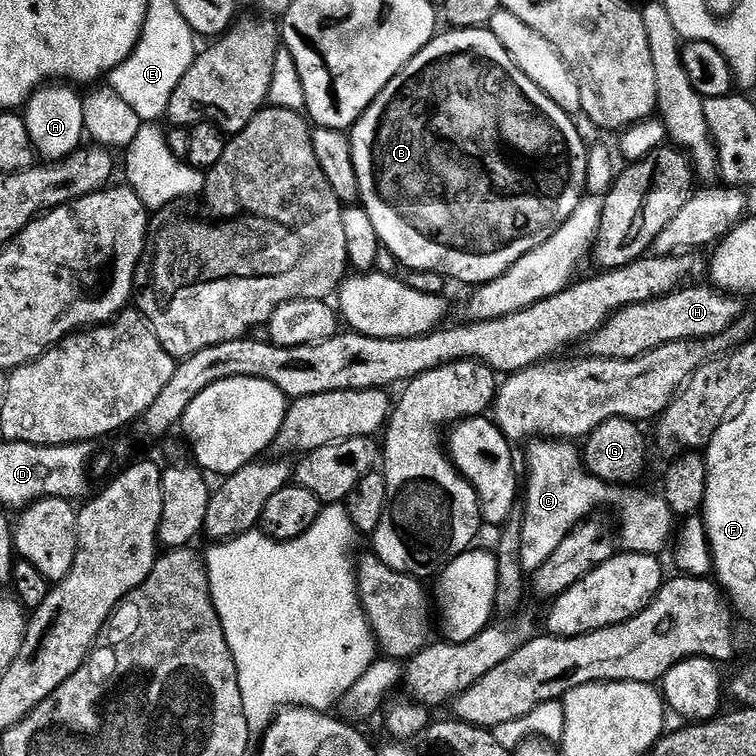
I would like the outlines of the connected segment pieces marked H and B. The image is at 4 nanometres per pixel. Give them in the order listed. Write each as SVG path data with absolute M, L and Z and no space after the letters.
M684 286L659 300L626 306L621 312L614 313L587 341L588 352L602 359L638 358L663 344L680 340L710 340L745 315L746 308L739 295L725 294L712 286L692 287Z
M487 27L452 28L432 40L404 69L400 76L393 75L383 92L365 107L361 117L350 128L354 170L360 187L359 203L370 214L374 230L381 245L388 248L412 272L438 272L449 281L461 280L464 284L479 286L498 279L503 272L513 268L530 250L542 246L542 242L557 232L574 214L574 210L586 195L584 183L588 177L588 153L584 140L576 129L569 113L564 112L545 92L538 90L524 71L517 66L514 58L494 38Z

